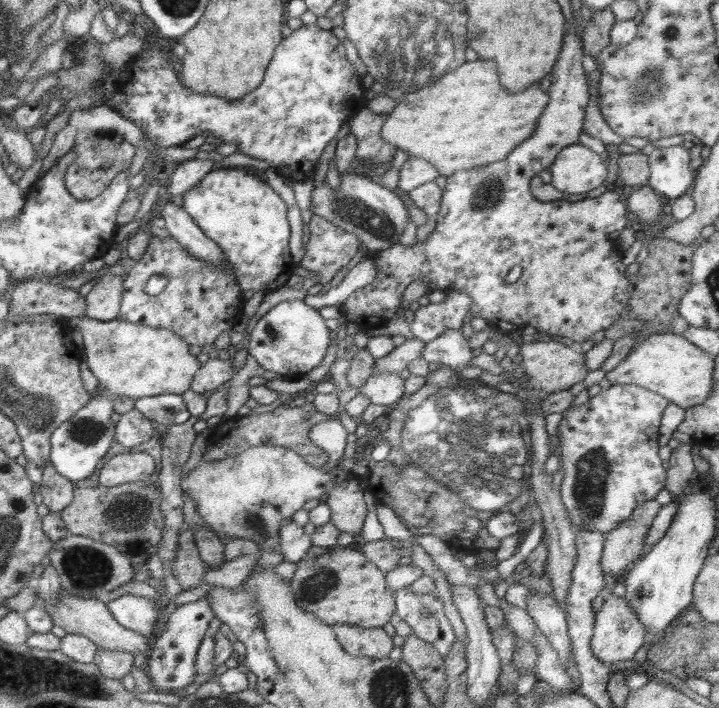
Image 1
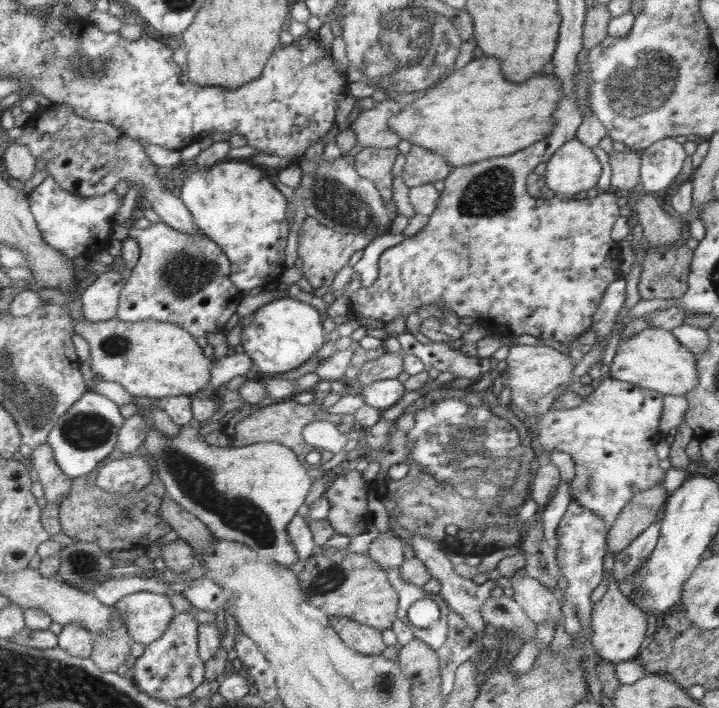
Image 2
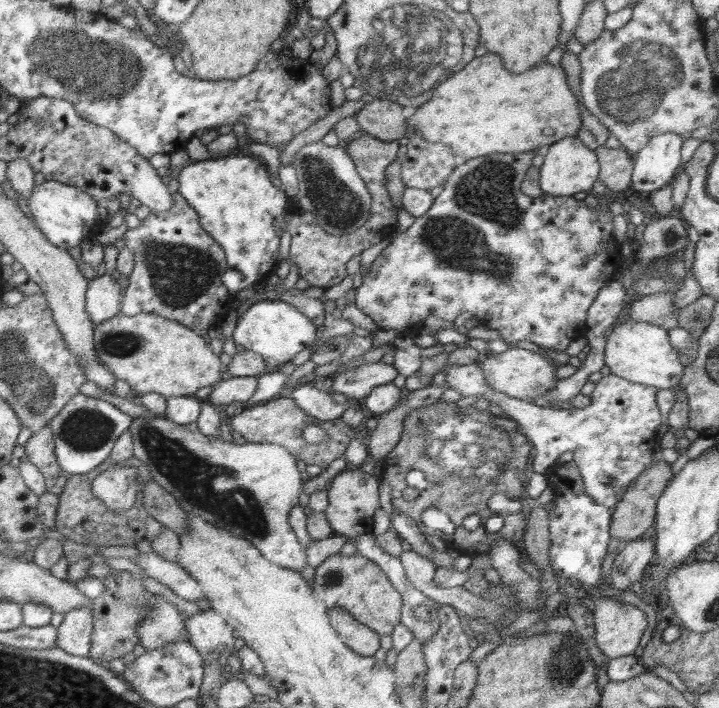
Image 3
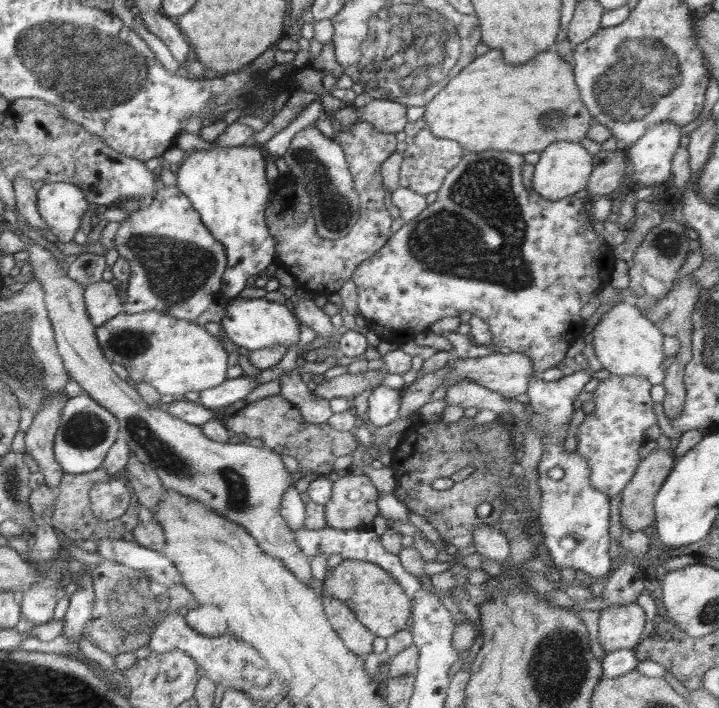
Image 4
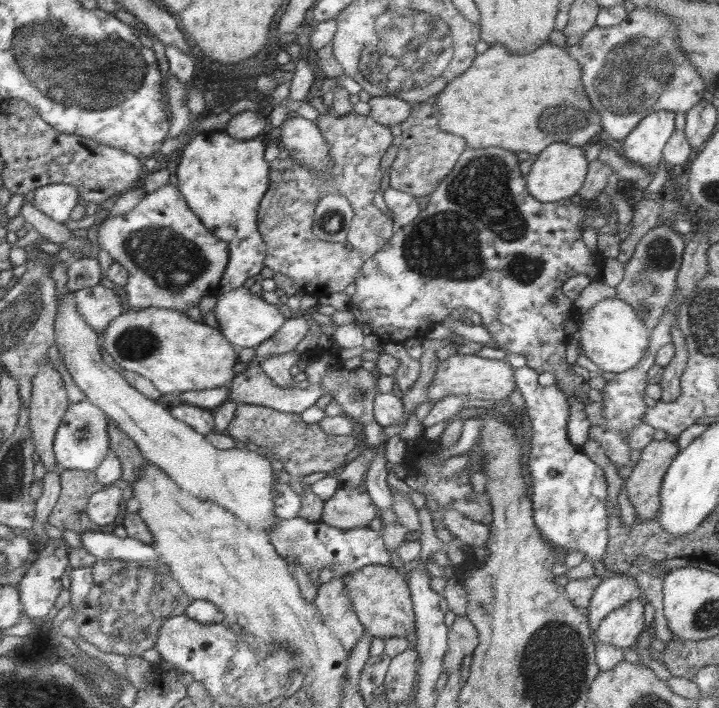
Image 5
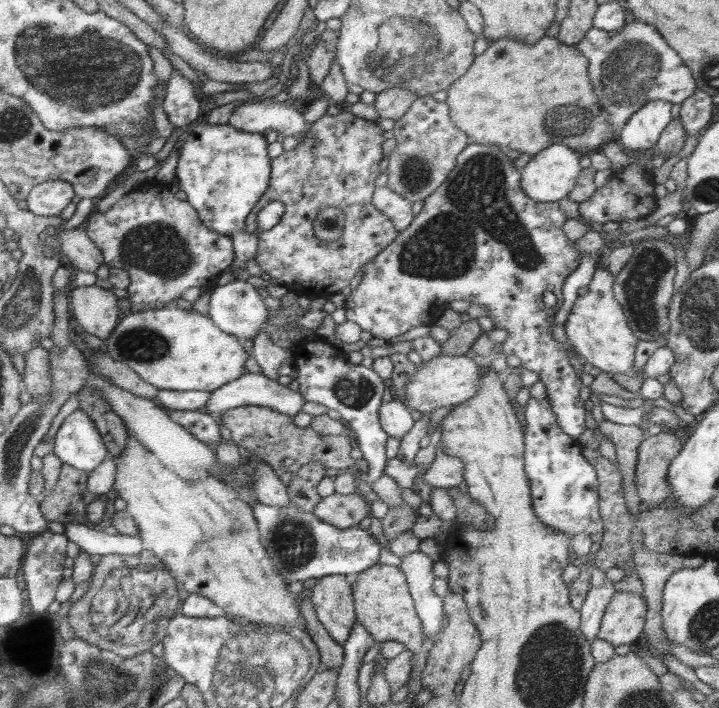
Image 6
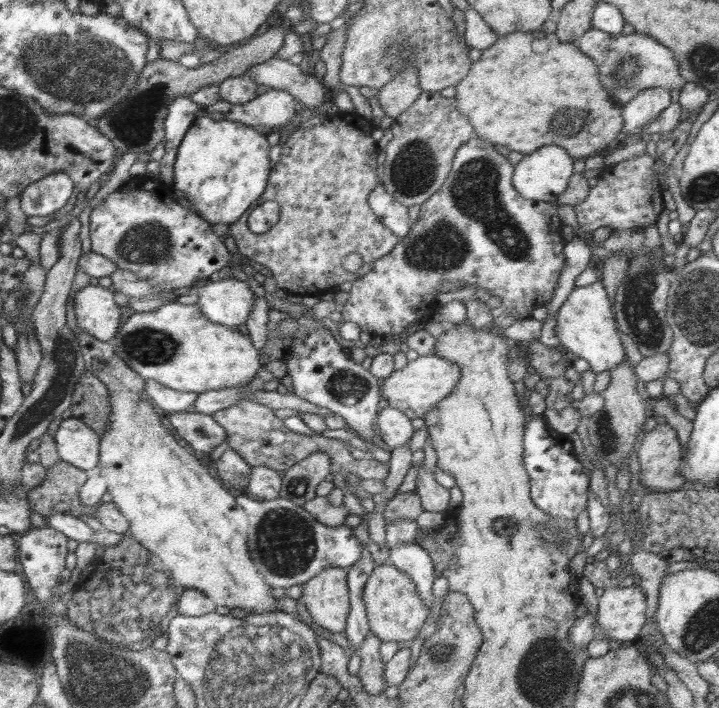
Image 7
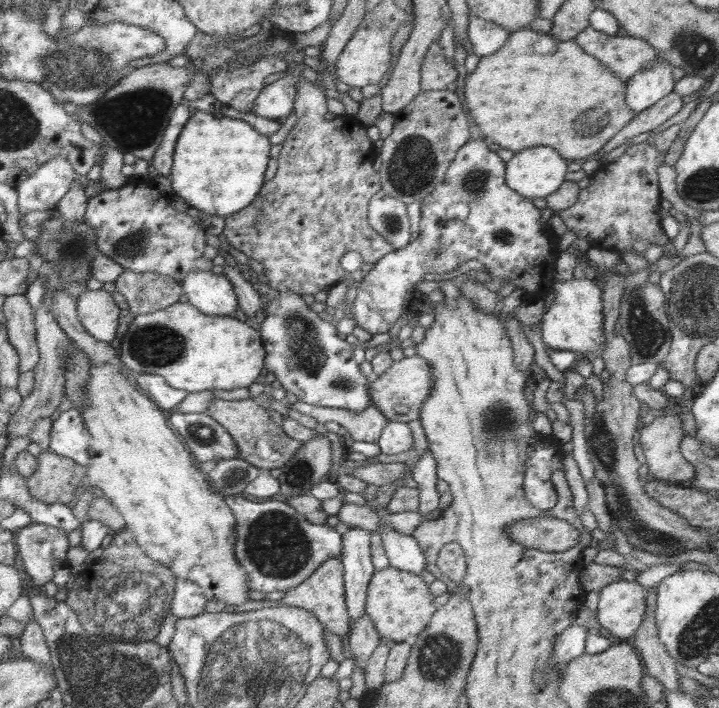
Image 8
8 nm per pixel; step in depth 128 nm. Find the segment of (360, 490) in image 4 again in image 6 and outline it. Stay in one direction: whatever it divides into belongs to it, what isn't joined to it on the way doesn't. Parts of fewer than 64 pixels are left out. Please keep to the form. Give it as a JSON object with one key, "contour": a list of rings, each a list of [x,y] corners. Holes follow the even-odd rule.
{"contour":[[[360,492],[322,497],[312,512],[326,524],[345,529],[358,525],[371,514],[370,502]]]}

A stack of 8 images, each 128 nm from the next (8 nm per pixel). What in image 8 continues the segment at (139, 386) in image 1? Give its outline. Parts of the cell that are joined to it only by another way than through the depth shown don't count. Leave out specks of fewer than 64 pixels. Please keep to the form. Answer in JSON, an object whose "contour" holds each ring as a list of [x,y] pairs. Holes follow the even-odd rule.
{"contour":[[[178,301],[162,310],[137,314],[122,338],[120,358],[135,373],[164,376],[172,388],[190,393],[249,387],[262,372],[265,350],[259,332],[235,316],[210,316],[190,303]]]}

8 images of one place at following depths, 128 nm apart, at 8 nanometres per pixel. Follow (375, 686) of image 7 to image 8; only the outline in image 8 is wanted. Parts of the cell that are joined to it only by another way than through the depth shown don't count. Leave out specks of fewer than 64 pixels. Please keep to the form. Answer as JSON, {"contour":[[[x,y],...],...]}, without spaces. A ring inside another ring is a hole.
{"contour":[[[368,614],[351,622],[348,645],[354,654],[356,665],[365,670],[372,652],[381,643],[378,631]]]}

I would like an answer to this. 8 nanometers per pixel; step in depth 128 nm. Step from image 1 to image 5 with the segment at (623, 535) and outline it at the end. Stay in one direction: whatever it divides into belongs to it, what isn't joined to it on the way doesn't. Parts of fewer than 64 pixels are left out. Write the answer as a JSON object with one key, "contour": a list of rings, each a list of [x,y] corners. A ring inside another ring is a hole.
{"contour":[[[671,437],[663,441],[652,440],[652,442],[641,451],[640,460],[638,464],[634,466],[632,474],[630,474],[630,477],[626,481],[626,498],[630,501],[630,504],[632,504],[632,508],[634,508],[634,512],[636,512],[639,521],[655,519],[658,515],[661,485],[670,464],[674,461],[674,458],[679,452],[675,439]]]}

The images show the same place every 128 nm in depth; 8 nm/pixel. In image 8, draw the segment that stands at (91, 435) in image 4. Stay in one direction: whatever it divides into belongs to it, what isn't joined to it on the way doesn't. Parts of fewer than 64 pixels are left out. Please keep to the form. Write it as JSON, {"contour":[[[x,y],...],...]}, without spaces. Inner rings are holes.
{"contour":[[[74,408],[66,410],[52,424],[50,451],[88,467],[91,437],[81,414]]]}

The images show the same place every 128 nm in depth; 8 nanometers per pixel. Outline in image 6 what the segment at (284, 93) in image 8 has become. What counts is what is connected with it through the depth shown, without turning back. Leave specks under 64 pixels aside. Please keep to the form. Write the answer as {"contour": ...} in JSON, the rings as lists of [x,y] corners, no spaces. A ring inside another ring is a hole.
{"contour":[[[270,99],[256,103],[248,101],[235,107],[228,124],[248,133],[262,134],[266,130],[275,130],[281,134],[281,138],[298,136],[299,141],[306,138],[312,128],[312,124],[304,120],[303,113]]]}

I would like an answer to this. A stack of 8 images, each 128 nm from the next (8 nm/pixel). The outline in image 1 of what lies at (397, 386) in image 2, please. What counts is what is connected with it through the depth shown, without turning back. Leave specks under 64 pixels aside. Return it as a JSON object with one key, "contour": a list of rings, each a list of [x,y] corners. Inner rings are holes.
{"contour":[[[376,373],[358,389],[370,398],[372,404],[394,406],[405,395],[405,380],[396,373]]]}

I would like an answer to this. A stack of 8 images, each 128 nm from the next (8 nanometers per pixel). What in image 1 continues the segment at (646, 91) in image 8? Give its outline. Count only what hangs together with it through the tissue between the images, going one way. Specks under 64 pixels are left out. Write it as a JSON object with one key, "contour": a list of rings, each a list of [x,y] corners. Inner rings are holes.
{"contour":[[[680,144],[670,147],[652,147],[647,151],[648,163],[650,163],[650,178],[648,178],[647,184],[660,194],[666,203],[690,192],[693,188],[696,171],[690,167],[690,155],[687,148]]]}

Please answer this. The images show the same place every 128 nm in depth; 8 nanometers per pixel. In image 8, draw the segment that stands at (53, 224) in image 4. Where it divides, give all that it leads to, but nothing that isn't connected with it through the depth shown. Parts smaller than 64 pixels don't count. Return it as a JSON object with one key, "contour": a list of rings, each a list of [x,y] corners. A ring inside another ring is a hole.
{"contour":[[[62,156],[46,160],[26,179],[18,182],[17,202],[21,216],[30,212],[57,209],[60,198],[70,190],[78,175]]]}

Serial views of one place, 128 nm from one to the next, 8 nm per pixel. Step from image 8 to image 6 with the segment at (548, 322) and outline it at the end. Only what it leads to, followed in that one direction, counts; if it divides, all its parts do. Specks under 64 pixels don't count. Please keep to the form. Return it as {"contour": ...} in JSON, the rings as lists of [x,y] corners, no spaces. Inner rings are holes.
{"contour":[[[600,264],[589,284],[588,293],[578,296],[565,322],[567,339],[578,352],[580,359],[597,369],[612,375],[629,374],[634,366],[636,344],[641,340],[632,333],[632,326],[626,323],[626,314],[622,305],[616,301],[613,295],[613,284],[616,275],[612,275],[610,269]]]}

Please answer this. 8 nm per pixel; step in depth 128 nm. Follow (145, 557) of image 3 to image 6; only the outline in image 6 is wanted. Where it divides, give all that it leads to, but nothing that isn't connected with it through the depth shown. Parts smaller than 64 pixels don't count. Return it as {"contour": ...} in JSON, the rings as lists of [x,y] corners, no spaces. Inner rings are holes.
{"contour":[[[68,522],[64,529],[67,540],[76,543],[88,555],[138,555],[145,550],[136,535],[108,534],[80,522]]]}

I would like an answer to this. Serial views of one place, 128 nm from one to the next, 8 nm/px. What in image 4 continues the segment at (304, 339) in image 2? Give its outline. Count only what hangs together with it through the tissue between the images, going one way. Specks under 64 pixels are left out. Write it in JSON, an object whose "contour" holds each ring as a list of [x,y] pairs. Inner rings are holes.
{"contour":[[[235,297],[225,301],[225,314],[221,324],[234,344],[239,347],[244,346],[249,351],[270,348],[270,346],[278,346],[278,344],[288,349],[297,346],[300,340],[300,324],[296,315],[286,307],[286,304],[272,301],[269,297],[263,299]]]}

